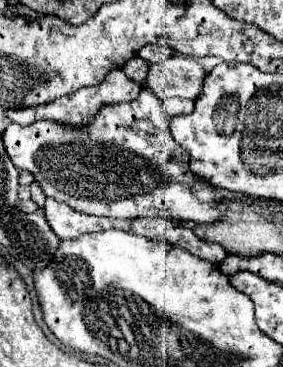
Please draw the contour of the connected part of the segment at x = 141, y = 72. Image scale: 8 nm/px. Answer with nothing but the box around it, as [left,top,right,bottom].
[122,56,148,86]

